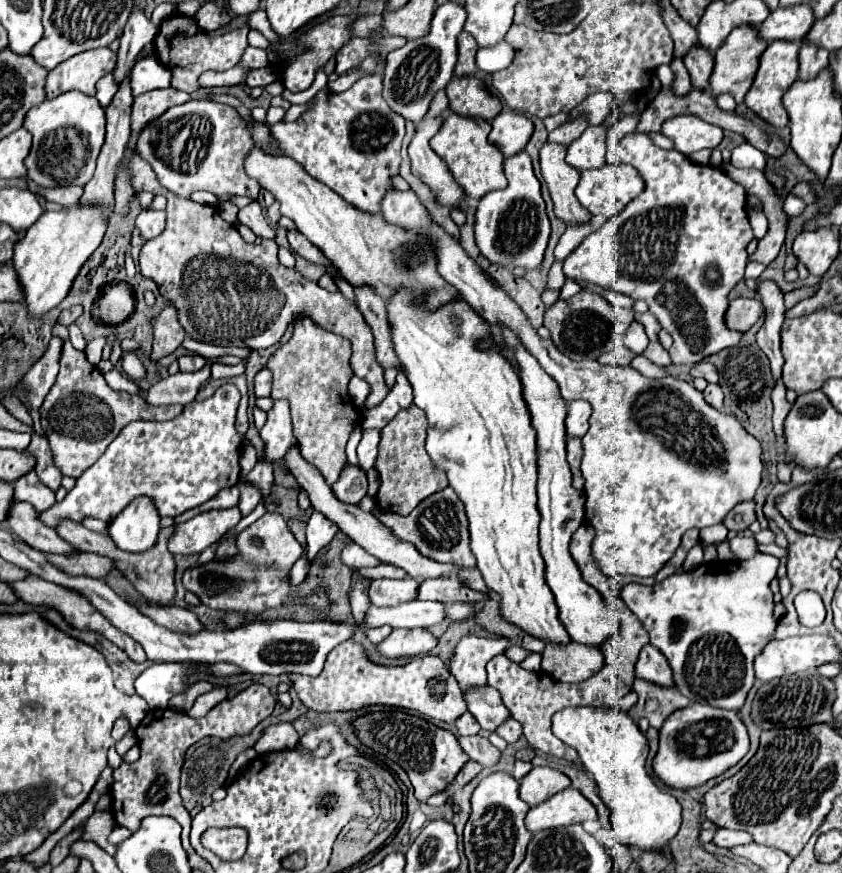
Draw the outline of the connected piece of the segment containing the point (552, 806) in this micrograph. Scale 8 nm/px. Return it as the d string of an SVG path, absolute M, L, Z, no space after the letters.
M565 788L543 804L533 806L527 812L525 826L531 834L537 834L547 828L581 824L585 820L597 820L595 806L579 790Z

